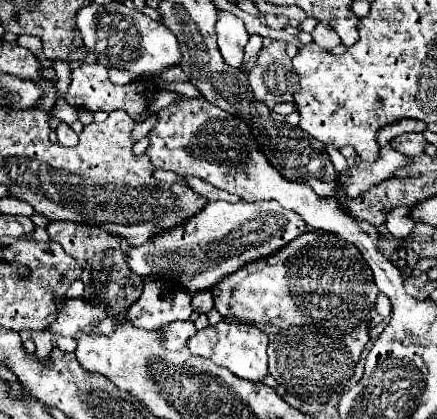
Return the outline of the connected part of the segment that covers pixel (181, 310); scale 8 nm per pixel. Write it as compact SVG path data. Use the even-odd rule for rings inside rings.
M146 280L142 296L122 316L128 316L136 328L144 330L160 330L170 322L188 320L192 314L192 296L182 288L172 290L154 280Z

